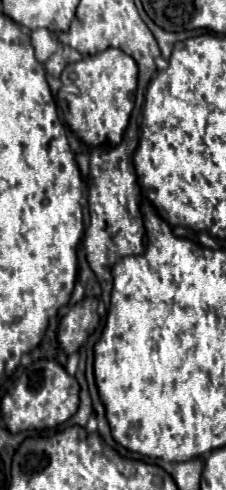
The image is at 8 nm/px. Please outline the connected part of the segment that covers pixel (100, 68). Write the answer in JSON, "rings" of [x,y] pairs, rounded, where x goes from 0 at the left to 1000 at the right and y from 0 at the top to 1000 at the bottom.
{"rings":[[[478,98],[301,131],[265,163],[274,180],[257,184],[248,204],[301,257],[398,298],[442,298],[451,290],[531,294],[593,220],[593,188],[611,171],[611,131],[584,114],[522,98]]]}

